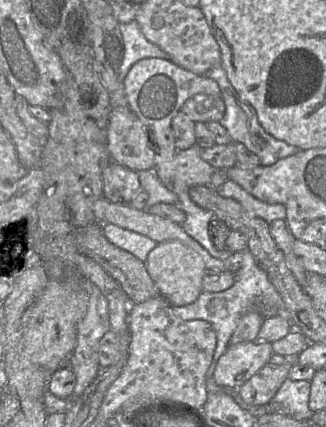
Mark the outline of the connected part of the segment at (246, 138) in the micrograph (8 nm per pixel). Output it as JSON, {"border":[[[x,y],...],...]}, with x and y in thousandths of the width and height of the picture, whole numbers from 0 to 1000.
{"border":[[[681,152],[644,162],[629,176],[660,187],[675,204],[678,227],[690,244],[690,267],[675,290],[696,302],[712,333],[742,335],[764,354],[794,368],[804,389],[831,389],[859,372],[902,363],[917,354],[911,344],[840,323],[807,302],[782,255],[733,225]]]}

